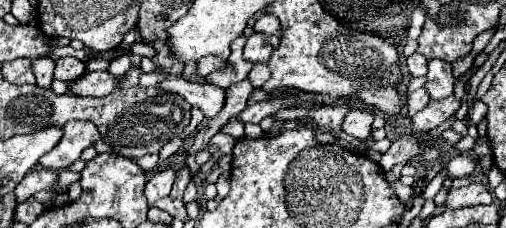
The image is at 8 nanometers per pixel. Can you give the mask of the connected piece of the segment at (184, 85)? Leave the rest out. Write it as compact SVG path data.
M167 75L159 85L159 89L169 89L171 93L179 93L189 105L199 107L205 117L213 117L221 111L225 101L225 91L215 85L203 85L187 81L183 75Z

